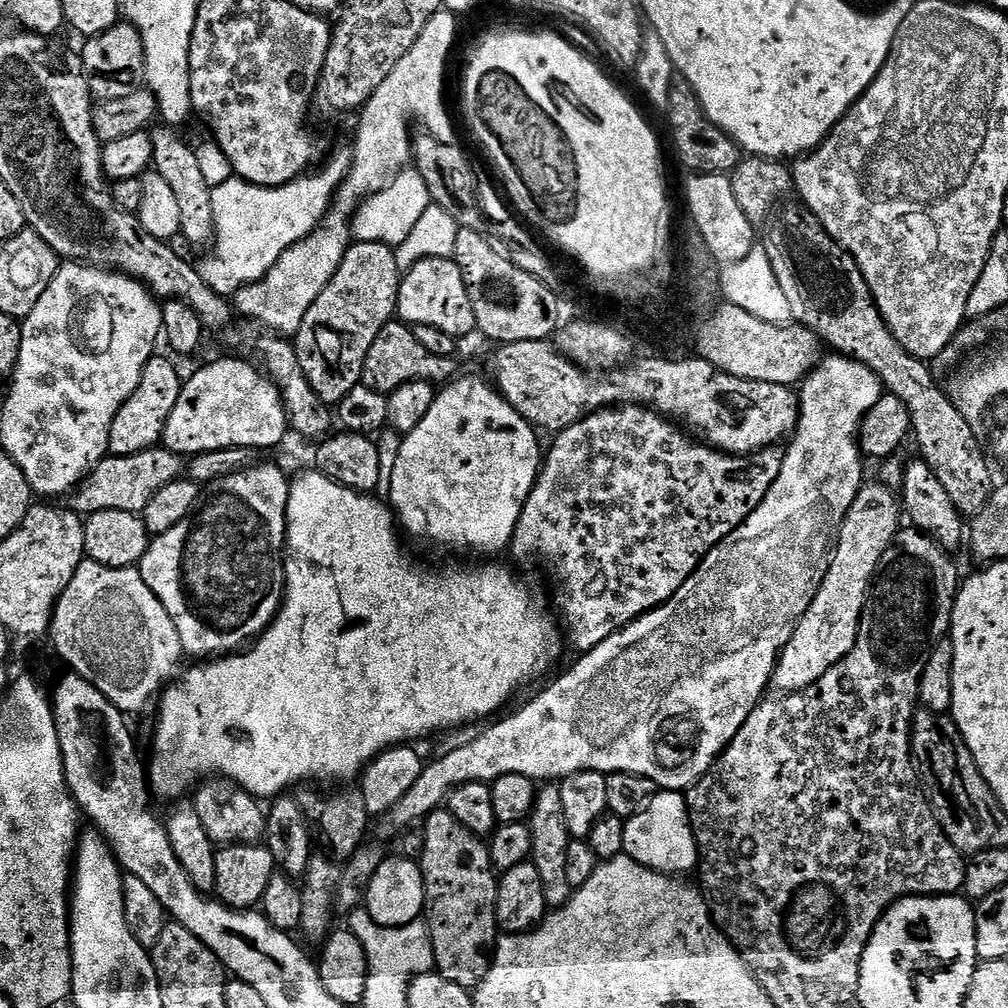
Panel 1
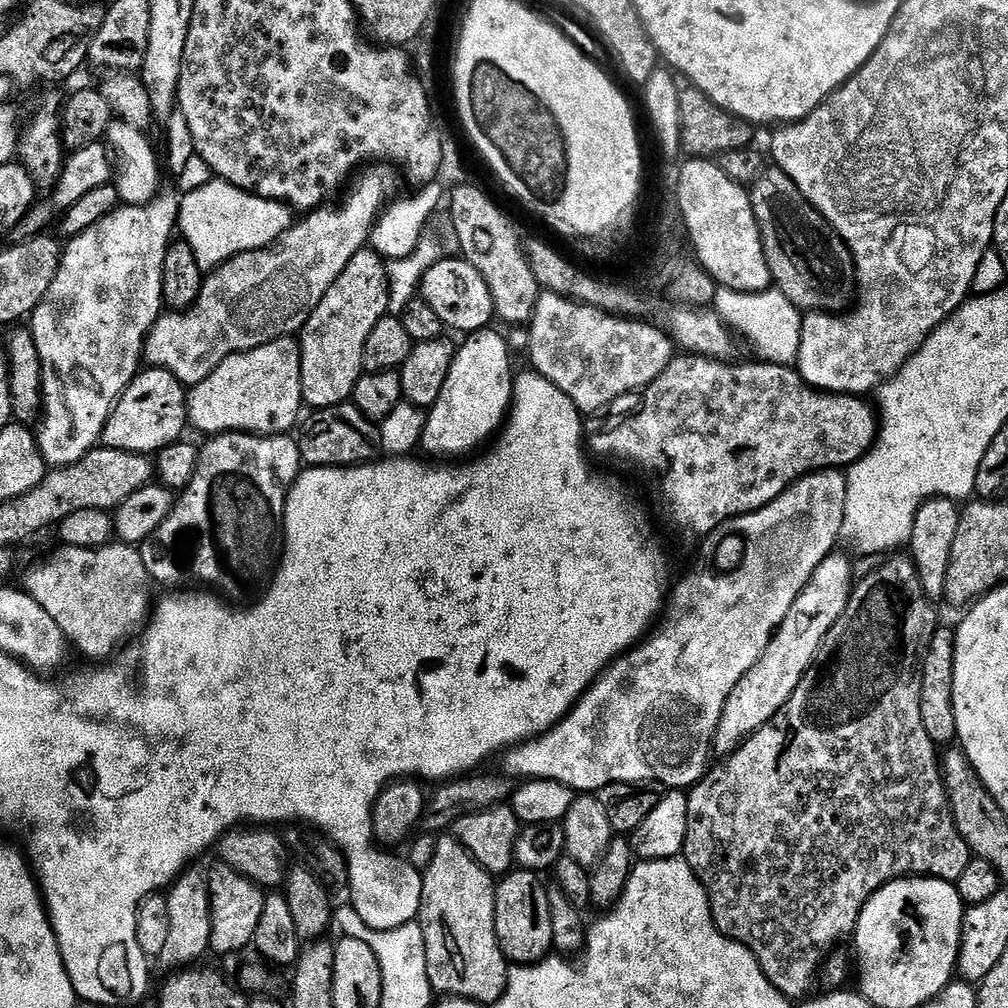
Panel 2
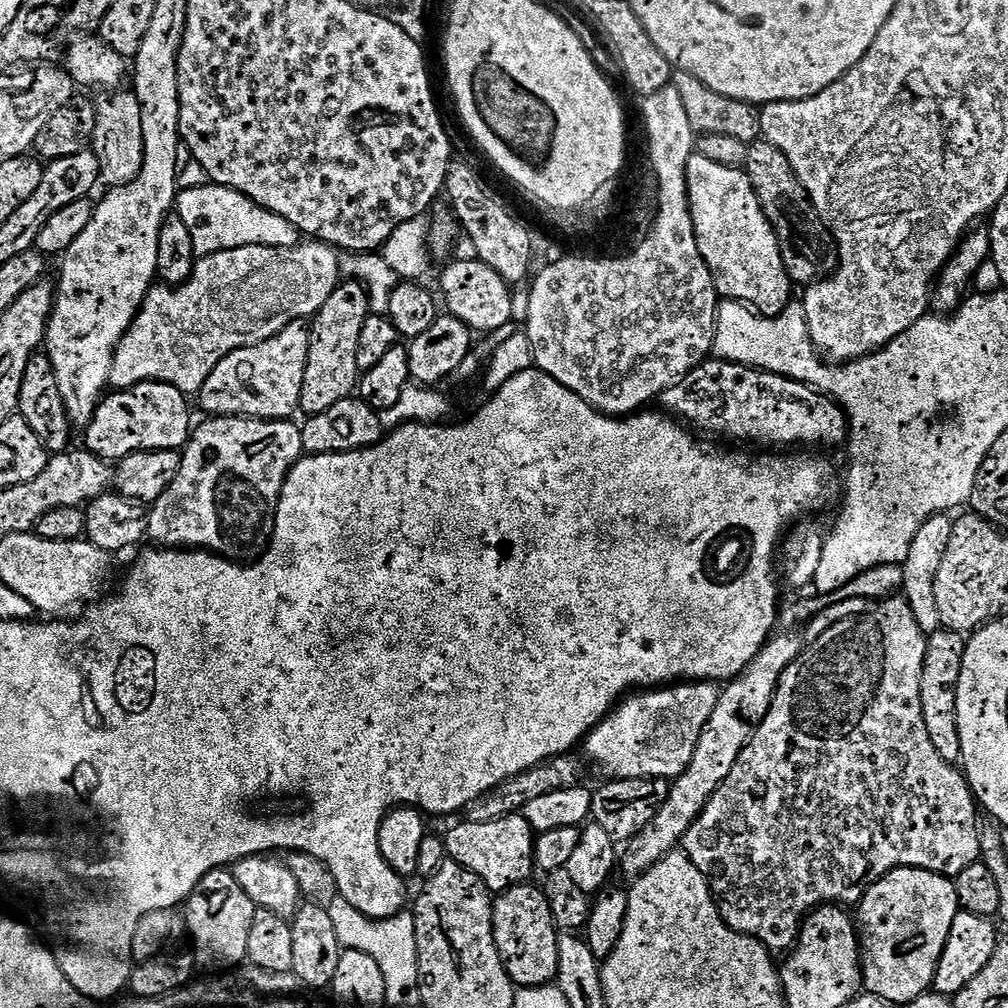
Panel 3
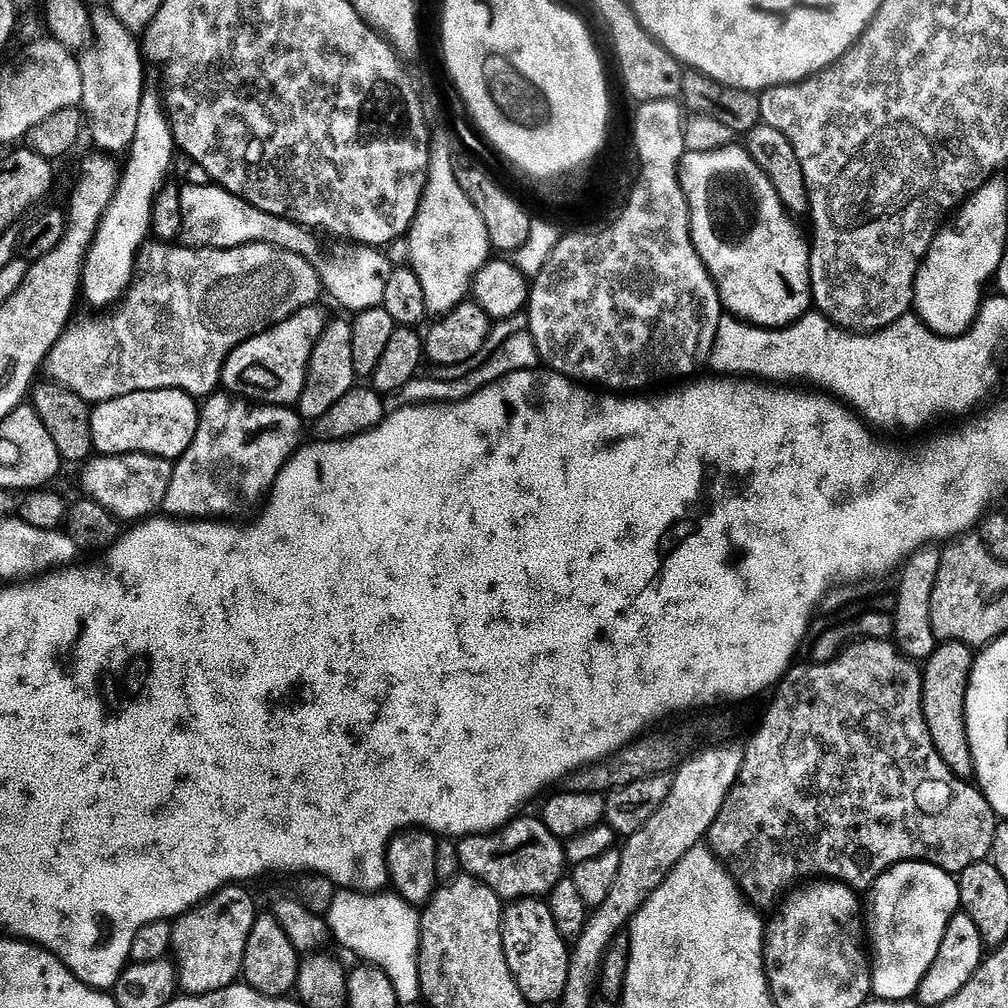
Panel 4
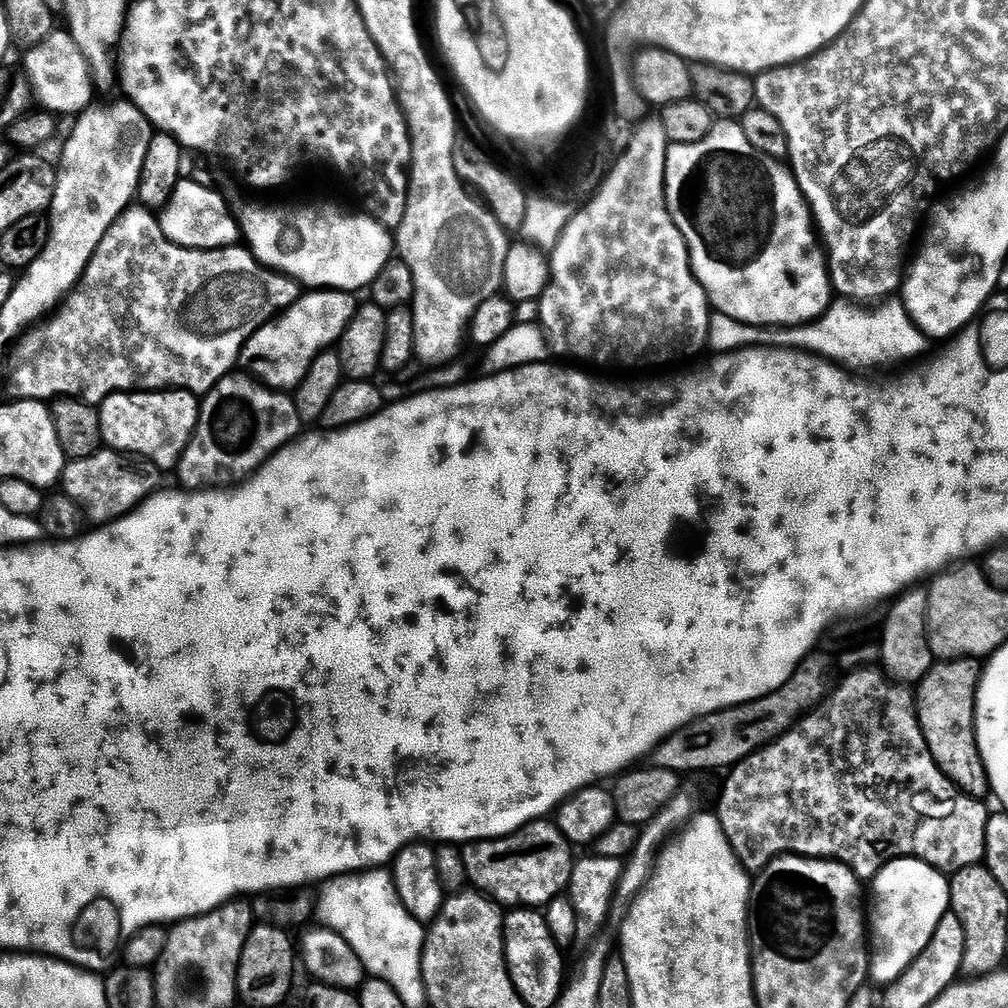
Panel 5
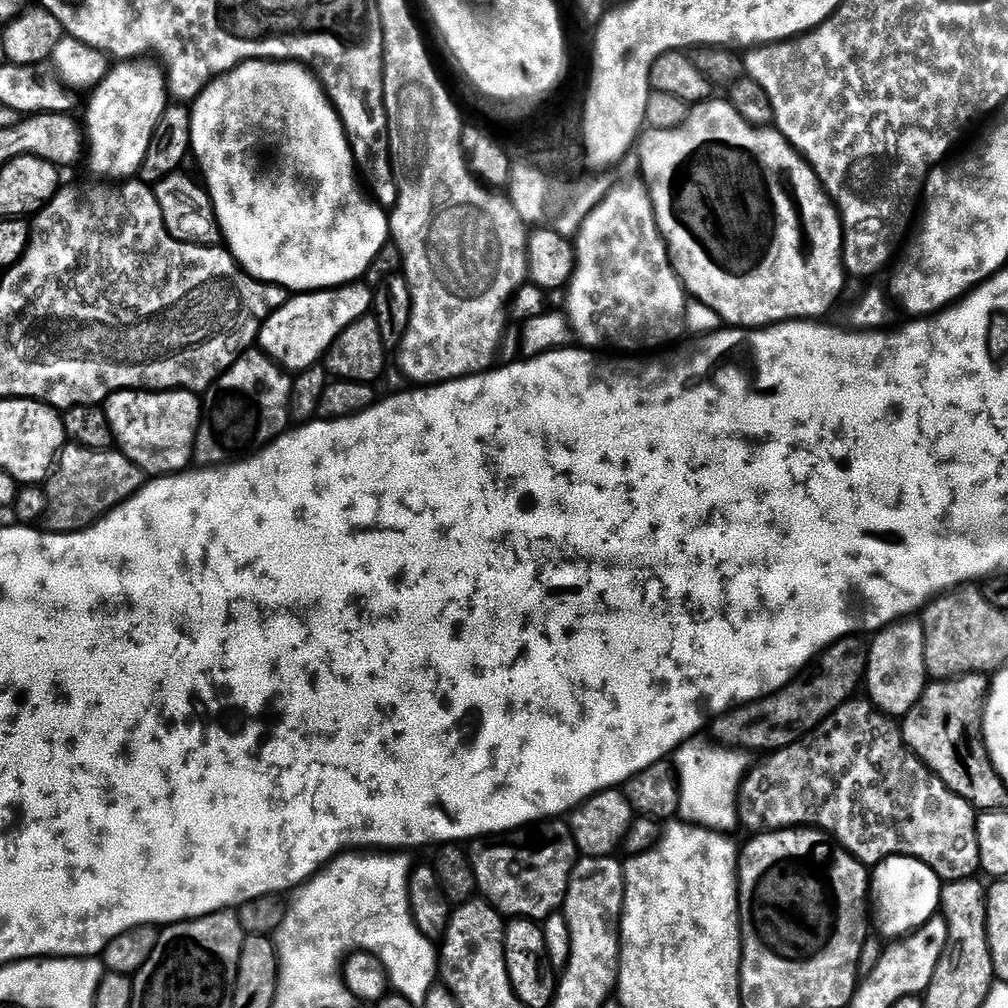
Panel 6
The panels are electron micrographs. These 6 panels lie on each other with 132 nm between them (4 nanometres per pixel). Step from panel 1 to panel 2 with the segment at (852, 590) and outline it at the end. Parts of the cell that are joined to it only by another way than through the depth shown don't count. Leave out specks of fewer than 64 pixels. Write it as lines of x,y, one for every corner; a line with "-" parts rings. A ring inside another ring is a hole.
833,554
825,558
822,566
814,570
810,582
794,602
790,614
780,623
780,629
772,635
756,665
734,686
720,715
716,727
714,748
723,754
731,754
761,726
777,716
780,707
792,697
798,682
817,663
820,647
825,647
830,633
843,616
848,597
852,595
852,564
844,556

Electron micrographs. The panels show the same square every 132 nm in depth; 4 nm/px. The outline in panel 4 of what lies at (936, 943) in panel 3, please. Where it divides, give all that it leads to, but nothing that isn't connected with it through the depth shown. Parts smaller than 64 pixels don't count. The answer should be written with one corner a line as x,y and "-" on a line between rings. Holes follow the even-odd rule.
910,860
883,872
870,895
870,948
874,953
872,996
878,1000
912,1000
942,946
950,918
960,908
957,877
933,864

